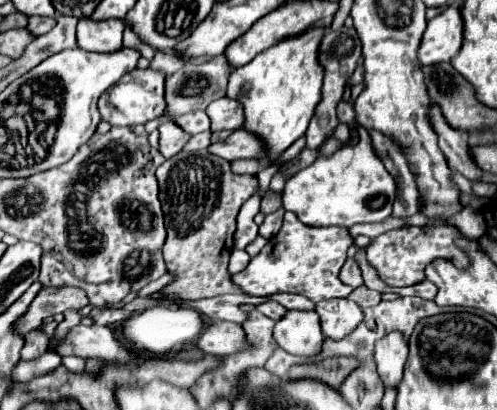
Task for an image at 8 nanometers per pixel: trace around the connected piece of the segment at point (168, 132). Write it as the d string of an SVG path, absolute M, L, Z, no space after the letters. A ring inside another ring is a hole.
M166 121L166 123L162 123L160 127L158 127L158 131L160 131L160 151L162 151L162 155L166 157L166 159L170 159L170 157L174 157L184 145L186 145L186 141L190 139L190 135L188 133L184 133L176 123L172 123L172 121Z

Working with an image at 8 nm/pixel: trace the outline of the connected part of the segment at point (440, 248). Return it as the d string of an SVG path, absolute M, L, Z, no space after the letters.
M434 225L434 227L408 227L408 229L394 229L380 237L376 237L370 247L366 247L366 259L376 269L378 277L390 287L410 287L426 279L424 269L434 259L448 259L456 267L466 269L470 267L470 257L456 245L456 239L464 237L458 227L452 225Z

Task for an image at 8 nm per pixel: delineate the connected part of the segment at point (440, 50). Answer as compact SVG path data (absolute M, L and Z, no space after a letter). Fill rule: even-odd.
M460 3L446 7L442 15L436 15L432 21L428 21L426 33L418 49L420 63L434 65L450 61L460 51L462 29L464 23L460 17Z

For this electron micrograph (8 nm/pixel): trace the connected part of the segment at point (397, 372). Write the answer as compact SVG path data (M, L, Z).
M394 331L376 343L374 361L376 361L378 375L386 387L392 389L398 387L398 383L402 381L406 359L408 359L408 343L402 337L402 333Z

